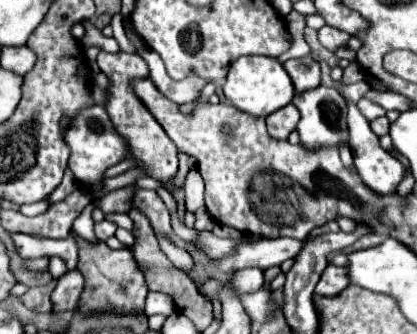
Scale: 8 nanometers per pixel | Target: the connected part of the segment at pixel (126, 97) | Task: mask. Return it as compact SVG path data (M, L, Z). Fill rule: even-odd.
M99 51L97 55L97 65L99 69L107 75L111 81L107 89L107 113L113 121L113 125L119 129L123 137L129 141L129 157L133 155L139 163L137 167L147 167L149 175L159 179L159 181L169 181L177 173L177 153L179 149L173 145L169 135L165 135L165 129L157 123L157 119L151 115L151 111L143 105L143 101L133 93L133 81L135 79L149 79L149 67L139 55L129 55L129 53L107 53Z

